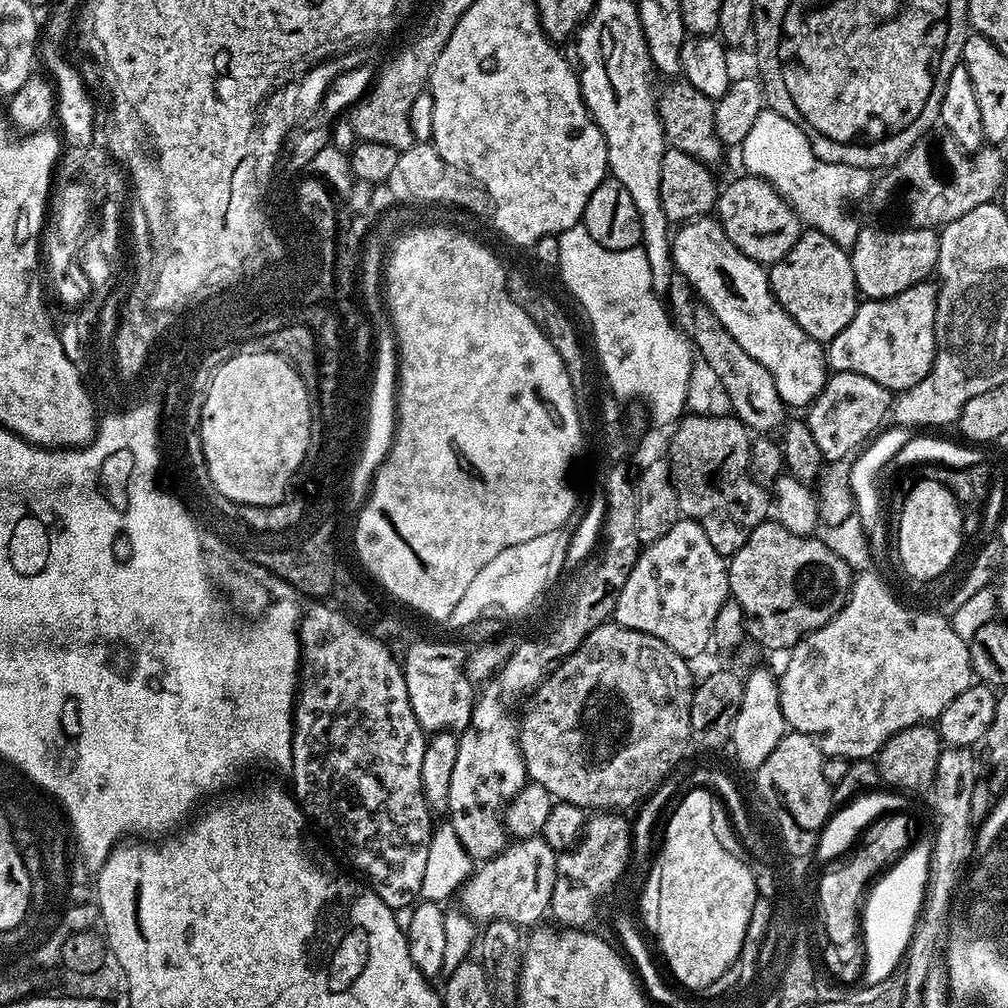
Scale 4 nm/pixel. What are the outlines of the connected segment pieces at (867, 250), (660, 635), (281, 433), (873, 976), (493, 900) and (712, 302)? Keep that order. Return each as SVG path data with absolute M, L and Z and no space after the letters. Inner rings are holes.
M861 227L857 241L851 248L852 265L854 266L854 278L856 279L856 291L861 297L870 300L885 300L894 294L902 294L915 284L925 283L935 273L938 262L938 246L940 237L935 228L868 228Z
M682 518L674 526L670 526L670 530L666 530L666 534L662 534L662 538L658 538L658 542L645 544L641 547L638 562L634 562L634 570L630 570L630 578L626 578L626 586L622 586L622 594L618 594L618 606L616 607L614 620L623 628L638 630L642 634L650 634L654 638L666 642L666 646L670 646L670 650L674 650L682 657L693 658L692 656L700 656L707 648L710 648L712 631L714 630L714 617L718 615L718 610L722 610L722 602L726 602L729 598L728 566L725 557L720 556L718 550L714 550L714 546L710 546L710 542L707 540L702 526L698 526L698 522Z
M242 350L237 351L233 354L228 361L226 361L223 365L216 369L216 372L212 375L212 380L208 384L208 390L205 394L205 404L202 406L201 412L201 422L200 422L200 438L201 438L201 449L205 454L205 462L206 466L209 470L209 476L213 480L214 486L217 487L218 491L226 496L226 498L232 500L236 504L243 505L246 500L273 500L279 494L279 492L284 492L285 485L290 483L290 478L293 473L293 469L297 468L300 464L300 456L304 456L304 444L308 444L308 402L312 398L310 395L310 389L304 385L302 382L302 378L298 375L295 370L293 370L291 364L288 363L287 360L281 358L281 356L275 356L273 352L254 352L251 350Z
M927 830L921 838L919 835L909 849L871 885L865 897L861 919L865 961L862 978L867 985L891 979L906 955L924 902L933 844L931 831Z
M530 836L509 843L504 851L499 852L492 860L483 861L466 880L459 891L459 907L475 922L504 919L519 926L536 926L549 911L548 903L554 894L554 878L556 877L556 851L540 836Z
M711 215L701 216L699 220L681 223L677 228L680 229L677 232L675 229L674 235L671 237L675 271L680 276L684 275L692 283L693 290L704 299L701 300L703 307L711 310L718 318L718 322L722 322L722 326L726 326L726 330L730 330L730 334L734 334L734 342L738 342L738 346L742 346L742 350L746 350L746 354L750 354L750 358L762 362L762 366L766 366L766 370L770 370L770 374L774 378L774 386L778 386L778 394L784 400L785 405L789 409L807 409L808 405L814 402L814 398L818 398L822 386L826 386L830 375L825 345L819 340L810 338L810 334L806 334L806 330L802 330L802 326L798 326L794 322L794 318L790 318L790 314L786 314L784 307L776 301L772 294L765 265L742 254L742 250L738 250L734 246L734 242L730 242L730 238L726 238L719 219L713 218Z

